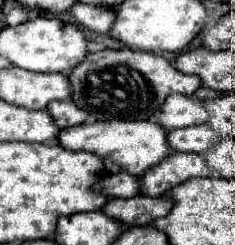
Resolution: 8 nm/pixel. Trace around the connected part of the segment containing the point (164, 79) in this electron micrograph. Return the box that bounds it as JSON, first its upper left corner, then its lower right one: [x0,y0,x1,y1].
[67,50,201,120]

